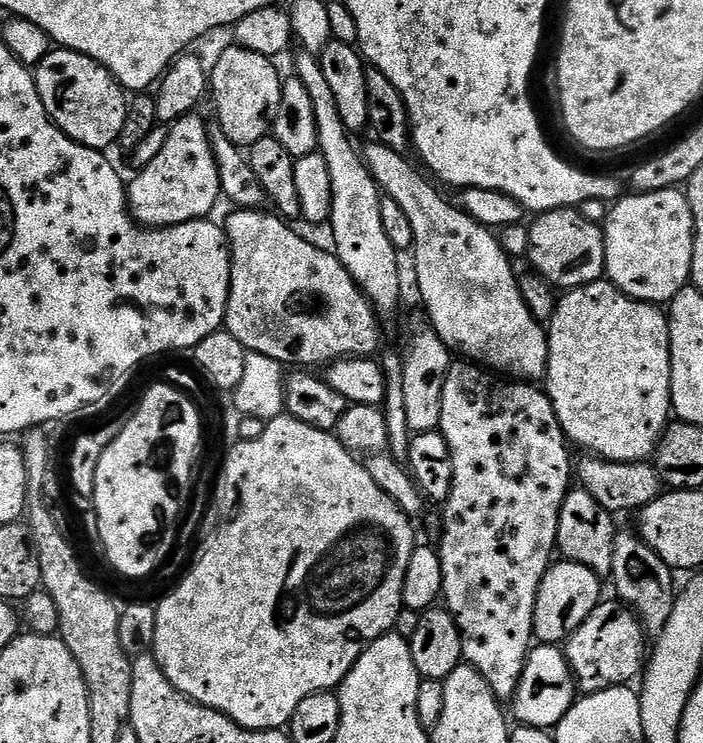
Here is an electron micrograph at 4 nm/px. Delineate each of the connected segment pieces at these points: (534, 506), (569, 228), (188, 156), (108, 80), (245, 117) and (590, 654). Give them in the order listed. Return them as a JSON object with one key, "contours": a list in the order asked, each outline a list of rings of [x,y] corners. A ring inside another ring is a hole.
{"contours":[[[[456,360],[448,369],[442,390],[442,418],[438,431],[441,436],[446,438],[446,442],[450,446],[450,458],[454,462],[452,489],[447,500],[443,501],[442,504],[442,508],[444,508],[444,533],[440,536],[440,544],[438,543],[440,561],[442,562],[442,582],[444,583],[442,600],[448,611],[456,618],[456,625],[462,638],[464,660],[474,670],[478,670],[478,674],[482,674],[482,678],[486,678],[486,686],[490,686],[490,690],[494,690],[497,700],[501,702],[511,701],[512,695],[518,690],[518,682],[522,678],[522,670],[526,666],[528,649],[534,644],[532,627],[534,626],[534,606],[538,598],[538,586],[553,563],[552,554],[554,556],[557,551],[556,535],[558,534],[559,514],[574,480],[574,460],[572,464],[572,456],[568,453],[570,441],[558,422],[552,399],[548,397],[547,391],[540,389],[539,392],[536,388],[539,387],[528,382],[513,382],[511,379],[494,375],[491,371],[474,362]]],[[[555,208],[553,212],[541,212],[530,224],[530,244],[528,246],[527,263],[532,263],[532,268],[548,284],[553,284],[559,290],[571,290],[581,288],[587,284],[593,284],[605,275],[604,259],[606,258],[606,246],[604,245],[603,227],[587,220],[576,208]]],[[[193,114],[172,121],[166,146],[162,146],[158,158],[154,158],[150,166],[139,169],[135,175],[126,191],[131,215],[141,225],[168,228],[172,224],[211,217],[212,207],[216,199],[221,199],[222,193],[206,120],[200,114]]],[[[57,47],[49,52],[46,58],[42,58],[40,64],[35,65],[34,75],[36,89],[42,98],[42,106],[46,106],[46,114],[70,139],[77,140],[82,146],[97,150],[108,150],[112,143],[115,145],[119,141],[122,126],[128,121],[129,97],[115,76],[110,75],[100,63],[80,52]]],[[[233,46],[226,50],[222,58],[218,61],[218,66],[214,67],[210,75],[210,100],[216,103],[216,116],[226,138],[233,144],[239,146],[251,146],[258,142],[263,136],[269,135],[273,131],[274,121],[278,114],[280,105],[280,85],[282,76],[276,73],[276,68],[269,57],[262,54],[254,54],[254,50],[246,50],[239,46]]],[[[611,599],[601,601],[564,646],[572,675],[584,694],[631,683],[641,675],[646,662],[648,638],[640,620],[621,601]]]]}

